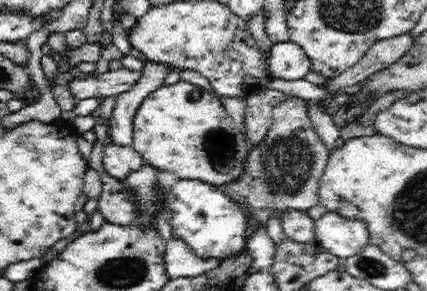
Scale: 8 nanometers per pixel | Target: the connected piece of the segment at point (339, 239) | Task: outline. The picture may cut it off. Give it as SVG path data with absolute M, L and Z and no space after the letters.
M328 210L315 224L319 244L340 259L353 256L370 244L364 222Z

